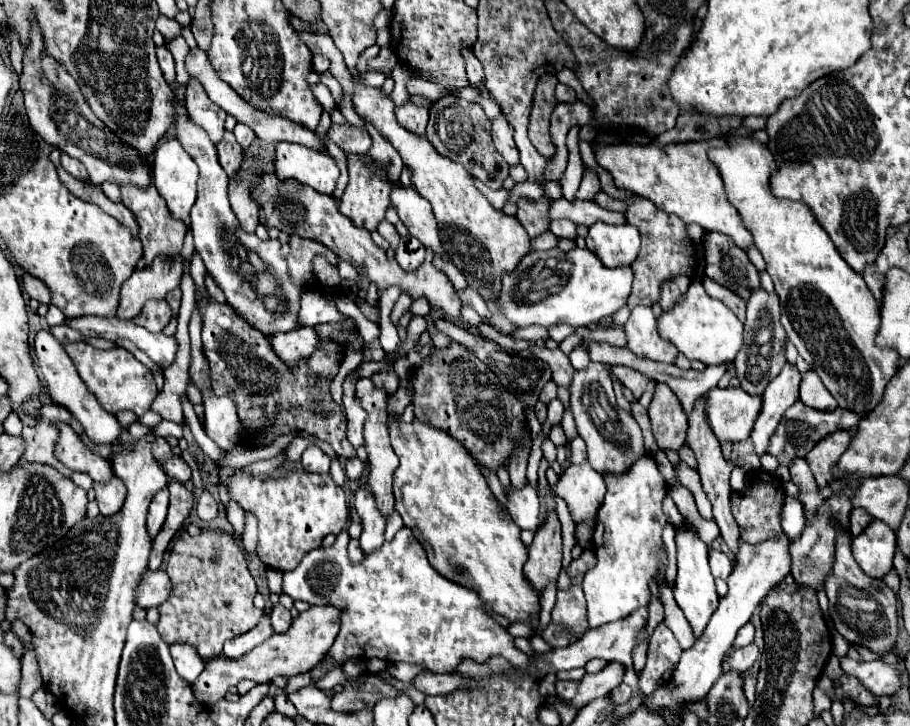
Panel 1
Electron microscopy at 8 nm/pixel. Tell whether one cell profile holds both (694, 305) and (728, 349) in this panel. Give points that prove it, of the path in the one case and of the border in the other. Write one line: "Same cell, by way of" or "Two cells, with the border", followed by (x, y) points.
Same cell, by way of (703, 332), (729, 348)

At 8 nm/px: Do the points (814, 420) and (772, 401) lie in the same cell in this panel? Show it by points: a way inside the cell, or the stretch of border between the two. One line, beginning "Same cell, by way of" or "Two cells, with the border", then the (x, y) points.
Two cells, with the border (767, 454), (770, 439), (774, 436), (774, 431), (777, 431), (778, 423), (782, 420), (784, 413), (798, 401)

